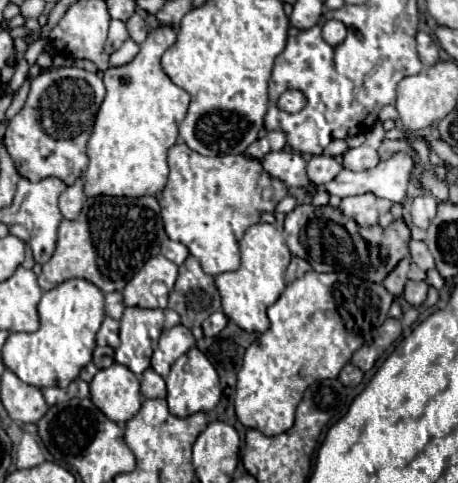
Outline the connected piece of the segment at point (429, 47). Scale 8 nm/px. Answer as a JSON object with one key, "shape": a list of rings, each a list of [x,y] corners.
{"shape":[[[418,31],[416,35],[416,43],[418,43],[418,55],[420,55],[420,61],[424,67],[430,67],[438,61],[438,45],[434,43],[434,39],[424,33],[424,31]]]}

